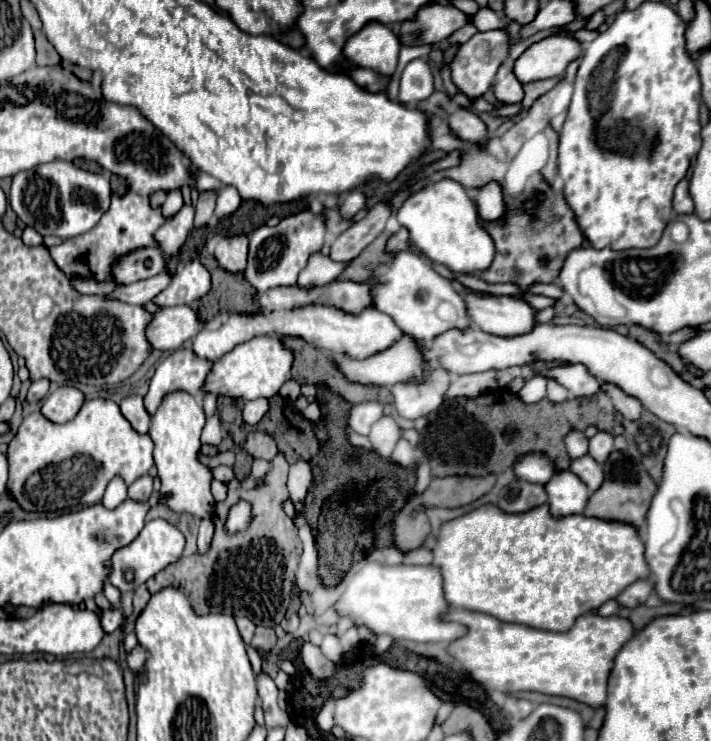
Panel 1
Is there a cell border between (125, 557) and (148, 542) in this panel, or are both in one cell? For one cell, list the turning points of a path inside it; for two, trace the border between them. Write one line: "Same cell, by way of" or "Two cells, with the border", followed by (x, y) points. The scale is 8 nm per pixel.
Same cell, by way of (146, 554)

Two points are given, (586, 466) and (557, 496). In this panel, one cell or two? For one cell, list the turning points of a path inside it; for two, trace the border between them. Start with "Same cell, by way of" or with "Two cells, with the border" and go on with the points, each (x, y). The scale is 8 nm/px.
Two cells, with the border (569, 469), (584, 482), (585, 487), (588, 487), (591, 493)

